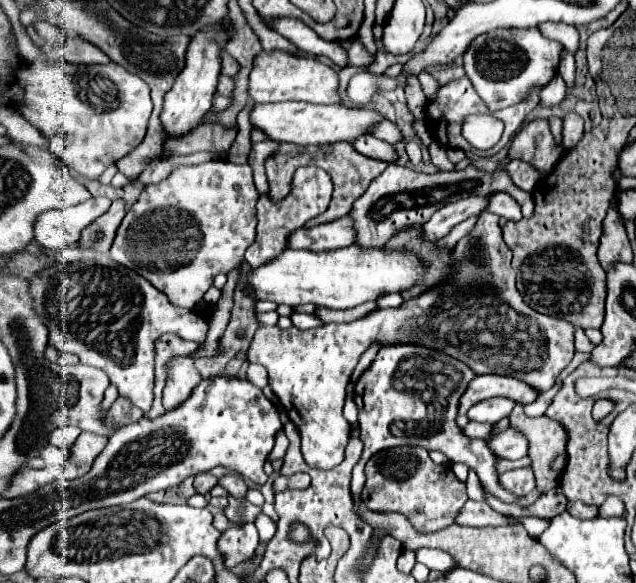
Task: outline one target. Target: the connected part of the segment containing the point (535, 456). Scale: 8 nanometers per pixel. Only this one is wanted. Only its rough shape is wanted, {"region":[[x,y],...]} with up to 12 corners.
{"region":[[521,405],[509,415],[529,439],[537,489],[559,485],[551,463],[565,453],[567,433],[547,415],[531,419]]}

